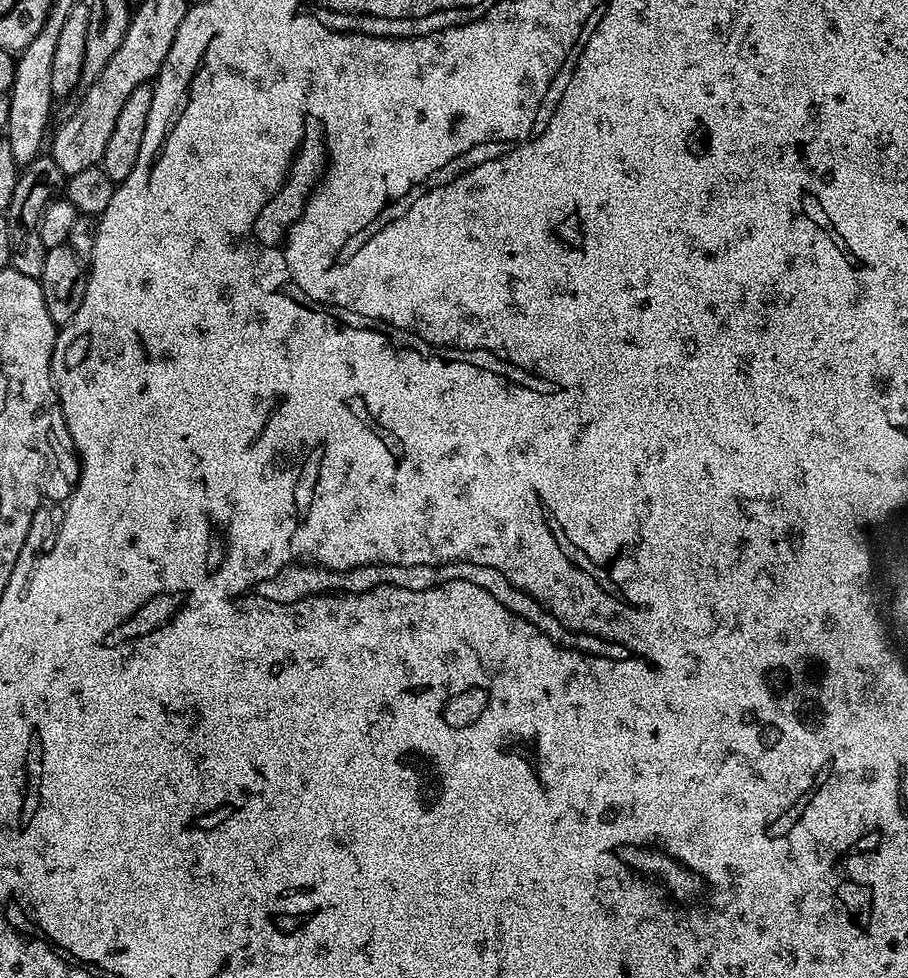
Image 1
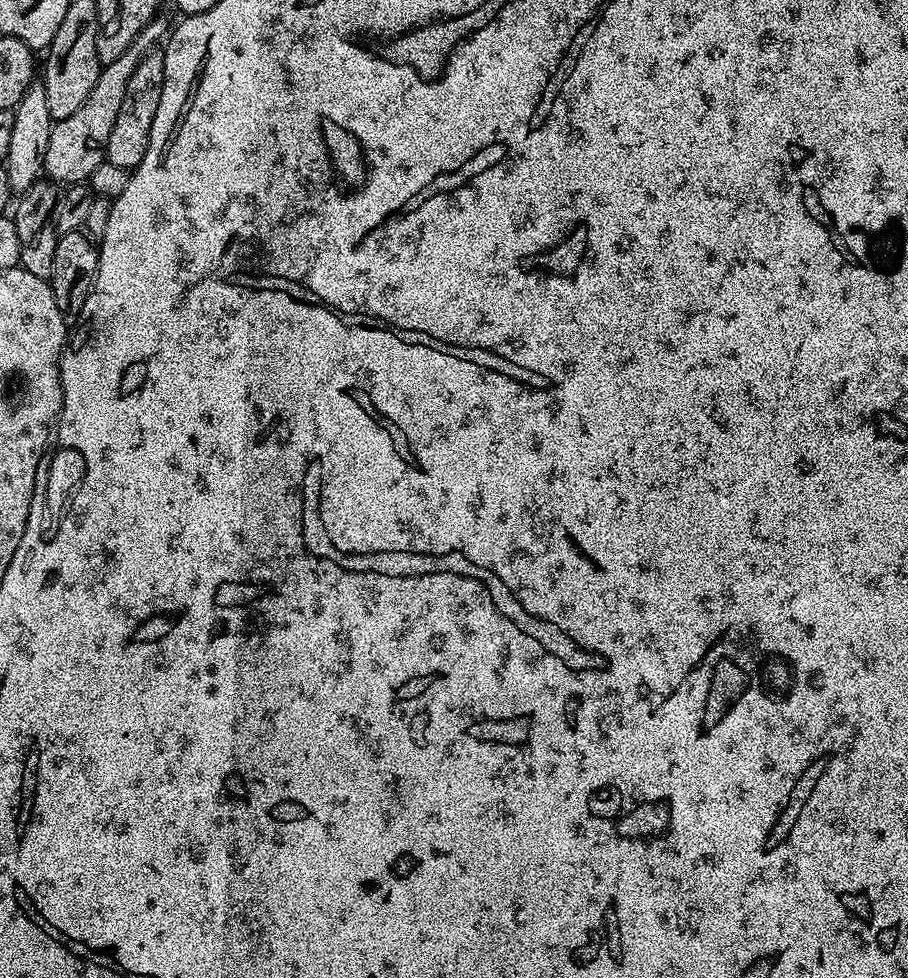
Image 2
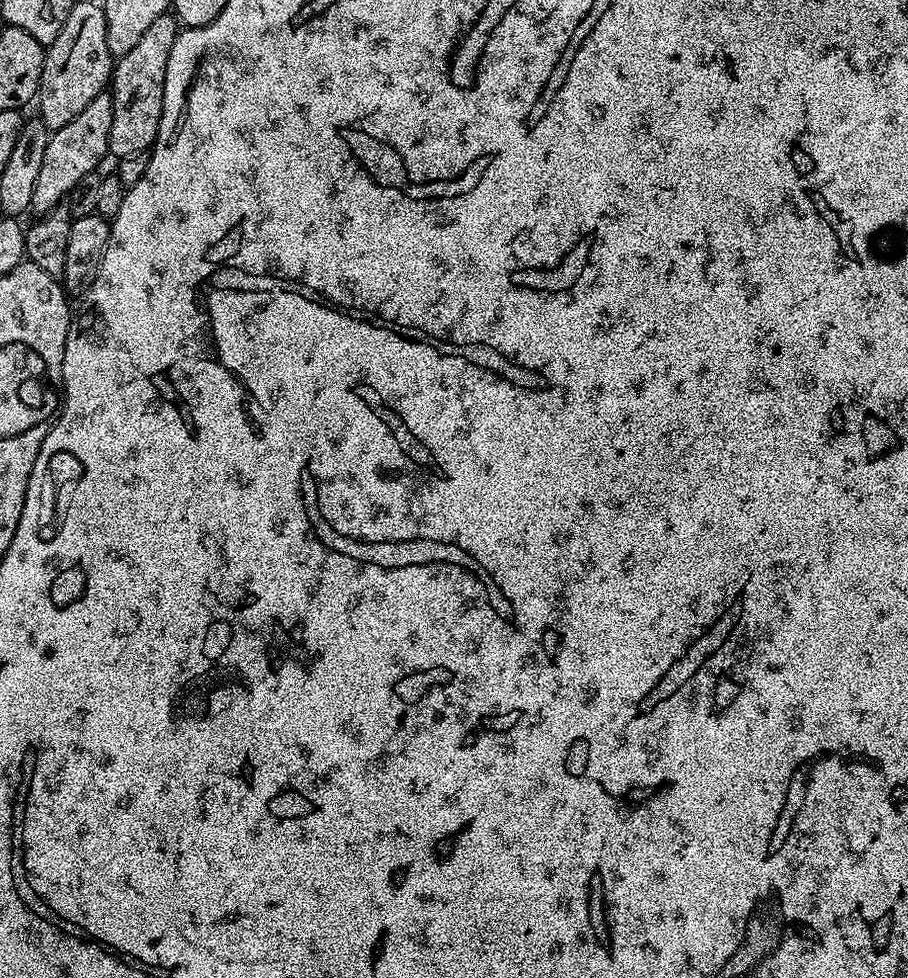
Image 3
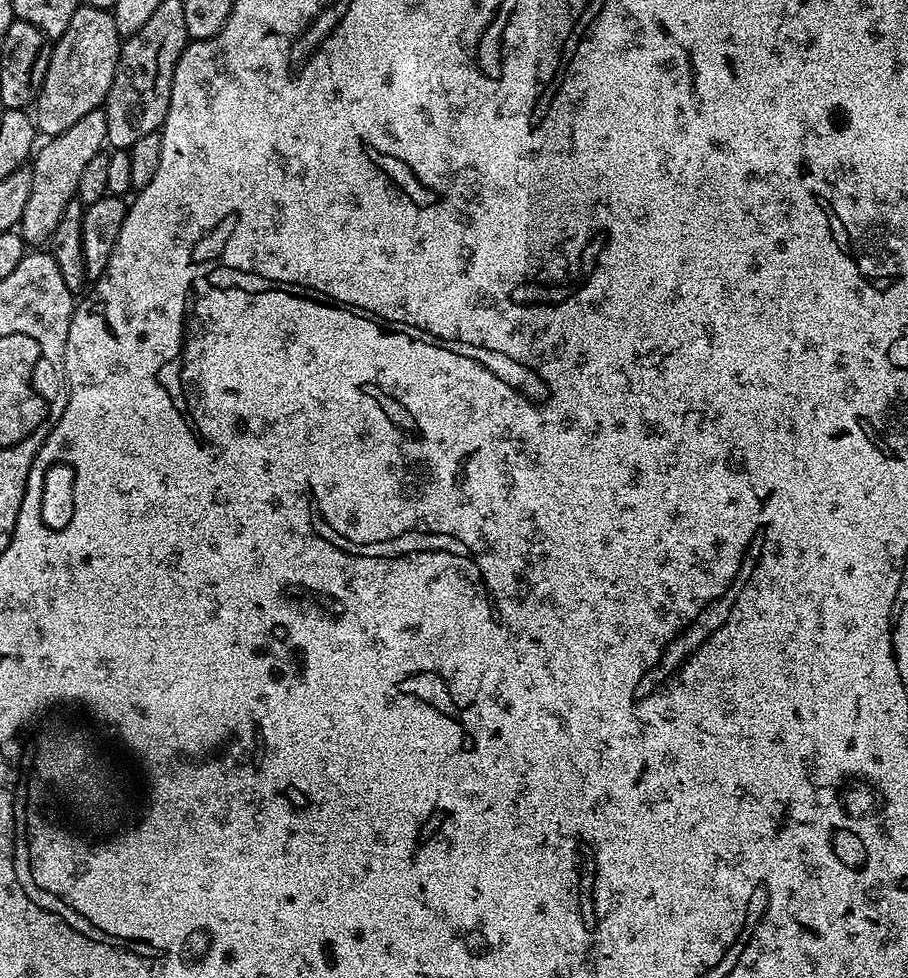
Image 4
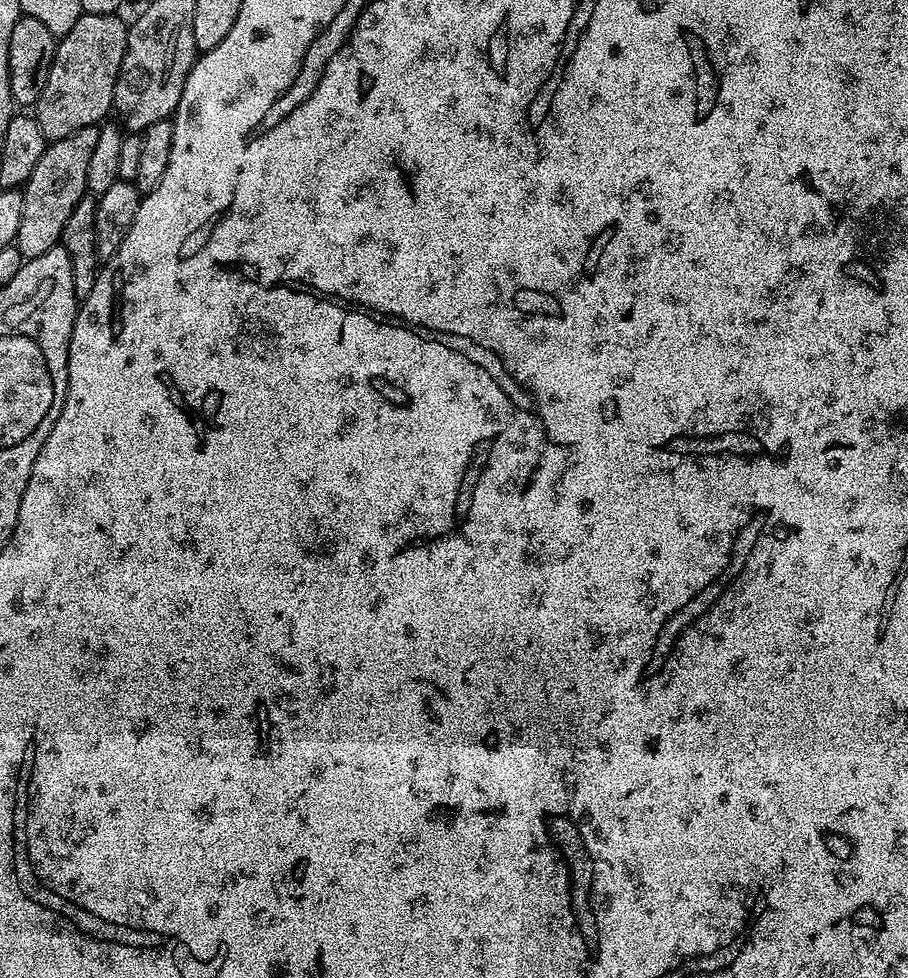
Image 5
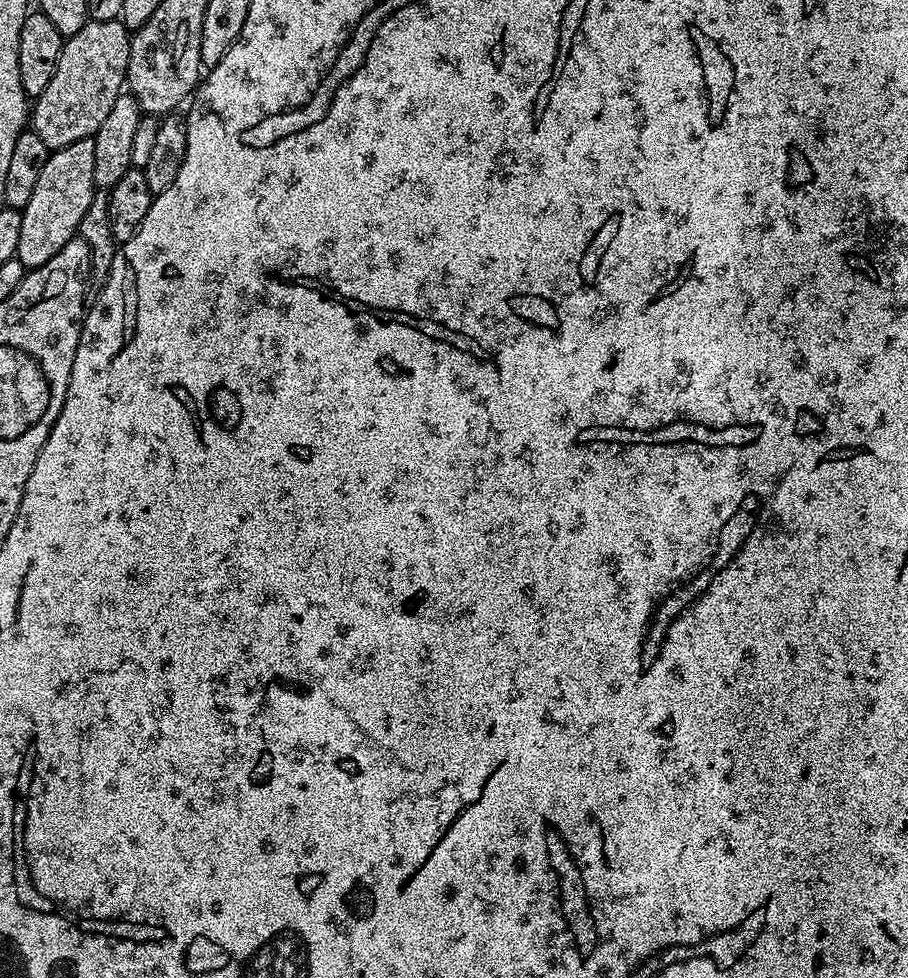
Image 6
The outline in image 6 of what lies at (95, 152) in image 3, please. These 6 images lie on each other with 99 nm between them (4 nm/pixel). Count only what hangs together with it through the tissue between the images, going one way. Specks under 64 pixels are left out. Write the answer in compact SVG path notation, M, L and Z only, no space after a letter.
M82 138L82 142L70 142L70 146L62 146L55 149L49 155L46 166L42 166L42 174L38 177L38 183L34 185L34 194L30 202L22 210L22 230L18 237L18 250L16 259L22 262L26 270L31 270L50 262L66 242L70 242L80 231L82 214L90 210L90 202L98 191L94 182L94 142L92 138Z

